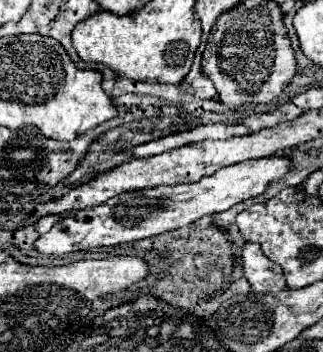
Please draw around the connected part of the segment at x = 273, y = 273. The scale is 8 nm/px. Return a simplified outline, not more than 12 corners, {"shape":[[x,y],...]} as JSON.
{"shape":[[258,244],[242,250],[254,292],[282,292],[286,278]]}

